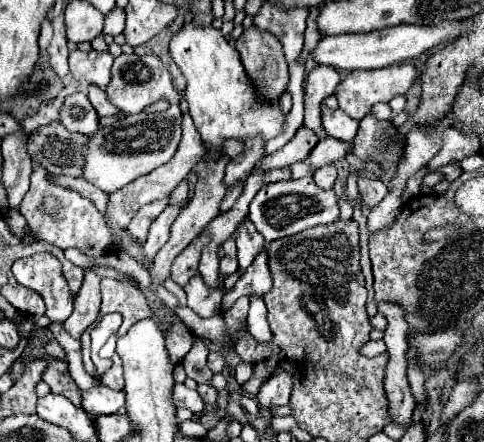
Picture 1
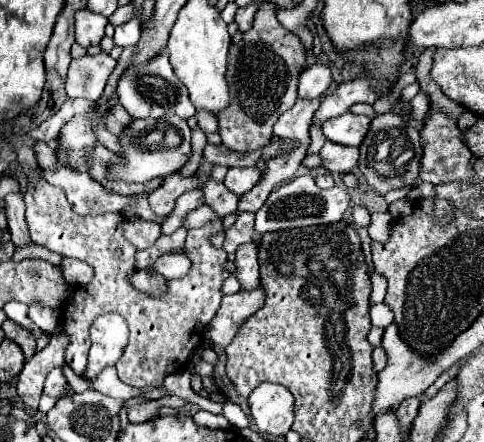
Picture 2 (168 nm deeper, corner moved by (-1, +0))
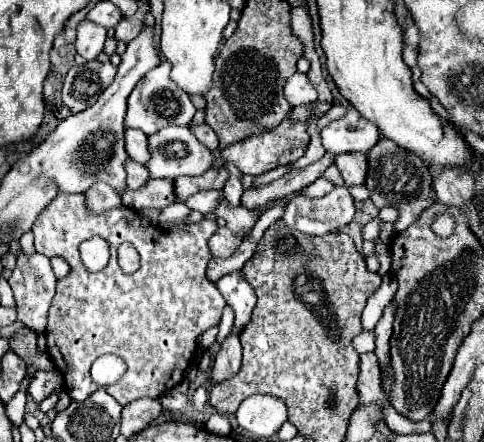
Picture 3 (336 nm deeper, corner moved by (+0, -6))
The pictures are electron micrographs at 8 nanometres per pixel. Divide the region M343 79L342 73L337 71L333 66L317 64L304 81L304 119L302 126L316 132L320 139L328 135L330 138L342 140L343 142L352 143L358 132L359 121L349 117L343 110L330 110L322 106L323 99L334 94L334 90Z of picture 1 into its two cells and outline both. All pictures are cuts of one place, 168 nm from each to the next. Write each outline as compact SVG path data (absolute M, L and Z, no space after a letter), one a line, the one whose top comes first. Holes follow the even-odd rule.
M317 64L304 81L304 119L302 126L316 132L320 139L326 137L322 125L322 103L324 98L334 94L343 79L342 73L333 66Z
M322 107L322 125L326 135L336 140L352 143L358 132L359 121L349 117L343 110Z

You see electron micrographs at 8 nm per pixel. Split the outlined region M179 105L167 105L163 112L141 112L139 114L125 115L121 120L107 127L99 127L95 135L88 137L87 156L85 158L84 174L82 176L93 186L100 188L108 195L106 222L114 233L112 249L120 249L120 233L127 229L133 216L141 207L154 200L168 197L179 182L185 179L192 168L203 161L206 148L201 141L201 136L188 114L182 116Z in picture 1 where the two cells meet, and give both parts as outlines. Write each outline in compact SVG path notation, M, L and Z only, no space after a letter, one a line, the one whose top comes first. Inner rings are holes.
M167 105L163 112L125 115L111 126L99 127L95 135L88 137L82 178L109 195L163 166L177 153L182 138L181 113L179 105Z
M188 114L182 116L182 138L179 143L177 153L163 166L152 170L150 174L145 174L140 178L136 178L127 186L112 192L108 195L108 204L106 213L106 222L114 233L114 240L112 241L112 249L120 249L120 233L127 229L128 224L132 222L133 216L141 209L141 207L150 204L154 200L168 197L172 190L178 186L179 182L185 179L187 174L192 171L192 168L203 161L206 156L206 148L201 141L201 136L193 123L193 119Z

